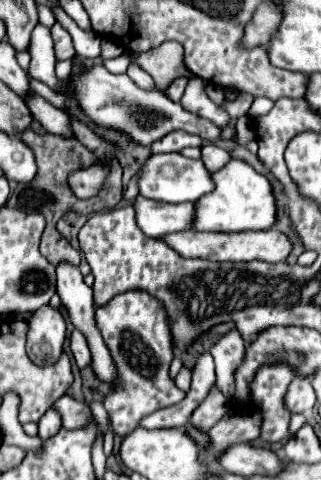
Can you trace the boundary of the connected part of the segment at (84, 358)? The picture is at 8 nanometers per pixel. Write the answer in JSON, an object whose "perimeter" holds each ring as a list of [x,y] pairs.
{"perimeter":[[[74,331],[74,333],[72,333],[70,349],[72,349],[72,355],[74,355],[74,359],[76,359],[76,365],[78,365],[80,369],[84,369],[84,367],[90,363],[92,355],[90,355],[88,341],[84,339],[84,335],[82,335],[80,331]]]}

